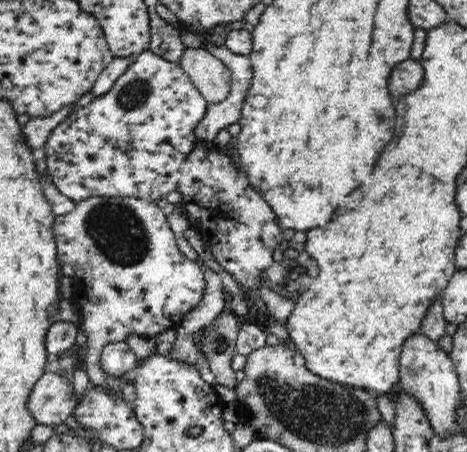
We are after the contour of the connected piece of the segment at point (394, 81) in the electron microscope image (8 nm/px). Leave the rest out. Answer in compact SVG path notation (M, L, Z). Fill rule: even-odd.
M405 59L399 66L393 66L389 76L389 92L395 98L401 98L415 91L423 81L424 72L421 63L415 59Z

